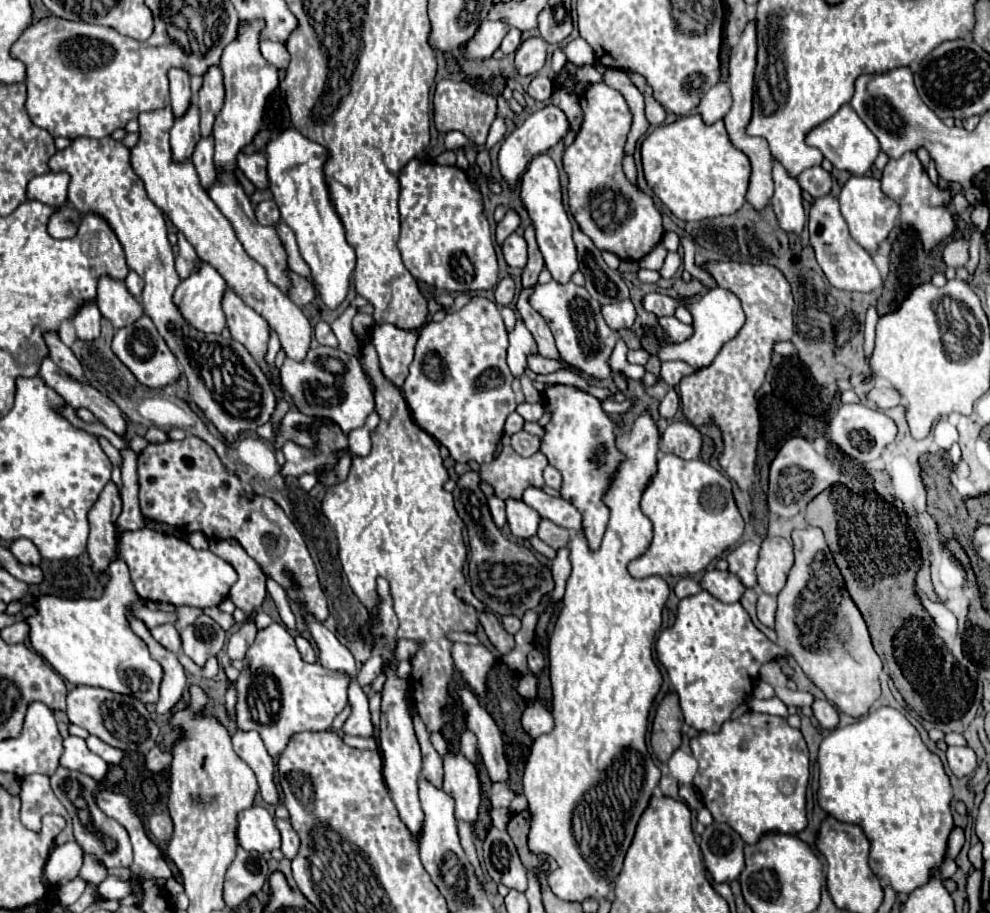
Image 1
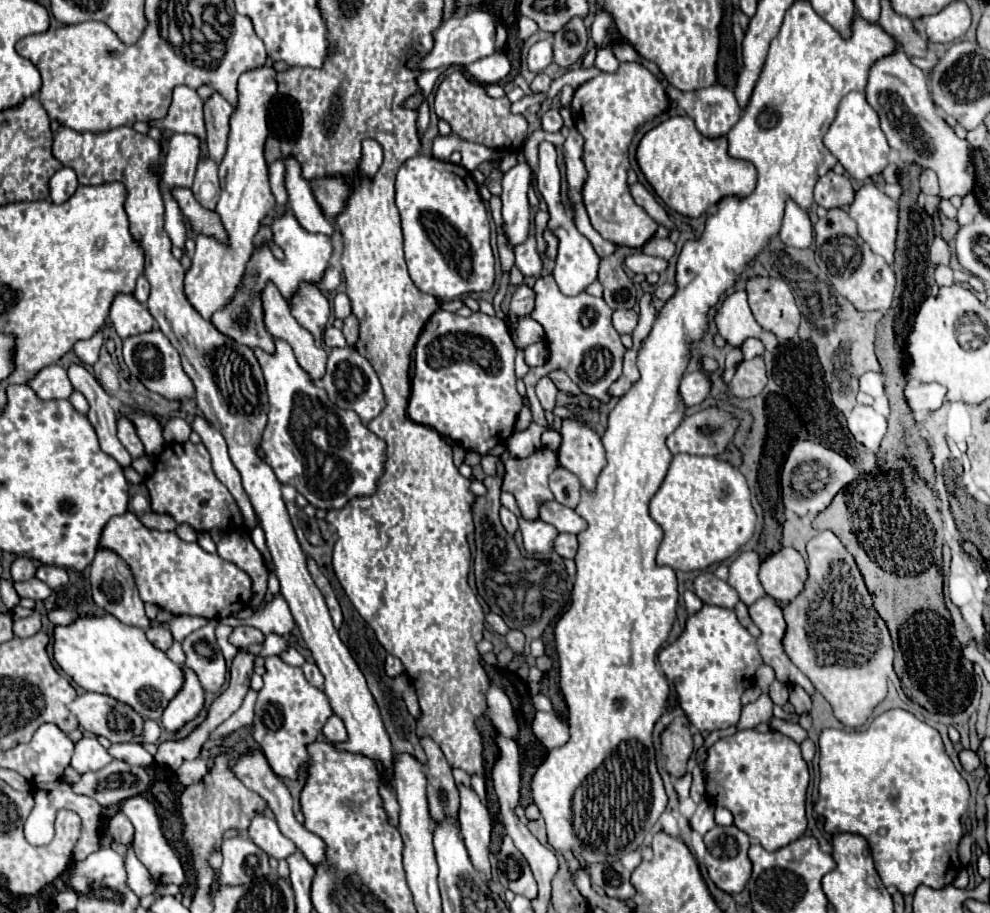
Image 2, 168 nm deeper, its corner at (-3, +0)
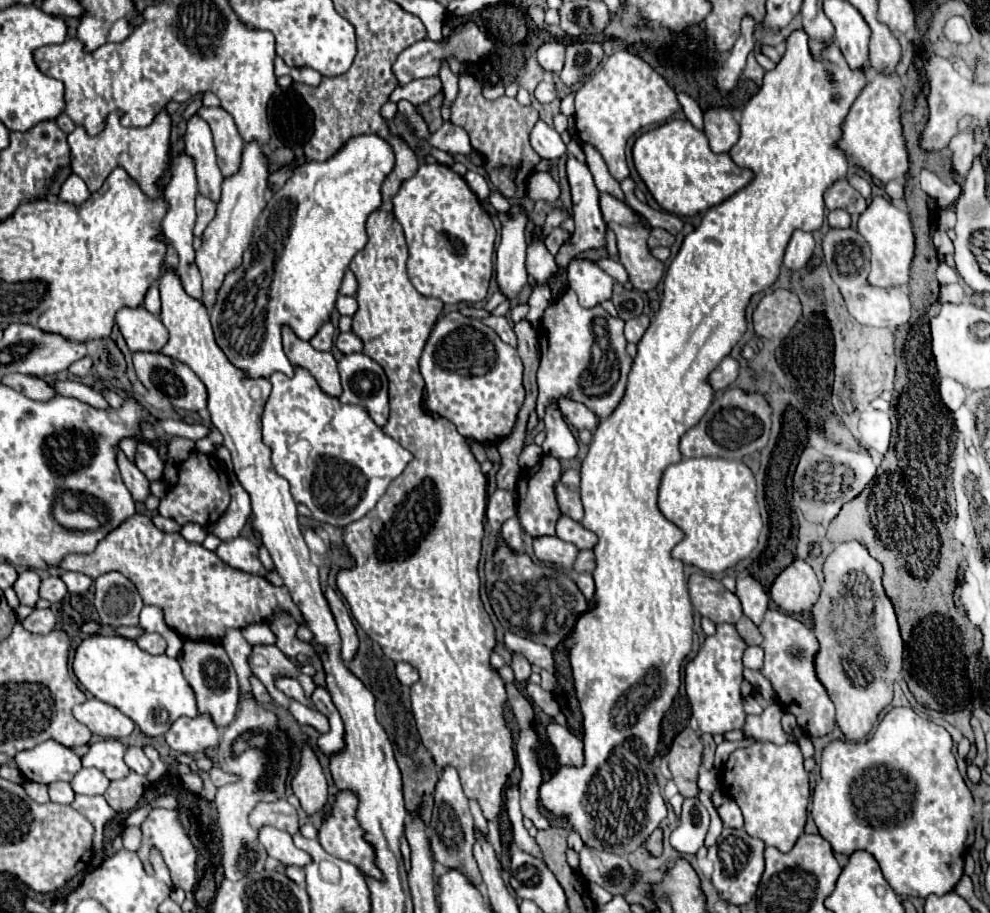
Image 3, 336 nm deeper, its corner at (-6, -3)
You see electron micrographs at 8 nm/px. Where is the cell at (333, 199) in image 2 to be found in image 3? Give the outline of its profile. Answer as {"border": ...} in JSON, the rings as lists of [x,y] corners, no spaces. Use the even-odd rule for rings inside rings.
{"border":[[[379,135],[351,137],[331,159],[317,163],[309,161],[293,171],[293,175],[279,187],[257,219],[253,241],[243,253],[243,263],[227,273],[211,309],[211,325],[215,341],[237,369],[247,377],[269,379],[275,371],[293,377],[293,365],[283,353],[281,327],[287,325],[293,333],[309,341],[325,321],[331,319],[343,273],[353,255],[367,243],[365,221],[381,205],[381,185],[395,167],[393,147]]]}

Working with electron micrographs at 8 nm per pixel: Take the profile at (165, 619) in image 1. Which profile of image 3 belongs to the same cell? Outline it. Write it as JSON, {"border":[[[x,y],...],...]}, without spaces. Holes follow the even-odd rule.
{"border":[[[111,571],[95,579],[95,609],[101,625],[113,629],[121,625],[135,627],[139,623],[143,601],[127,577]]]}

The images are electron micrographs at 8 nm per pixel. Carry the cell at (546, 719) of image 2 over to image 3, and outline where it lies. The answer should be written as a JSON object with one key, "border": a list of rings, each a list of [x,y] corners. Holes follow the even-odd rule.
{"border":[[[551,723],[547,727],[547,735],[559,755],[561,765],[573,765],[573,767],[583,765],[583,743],[567,727]]]}

